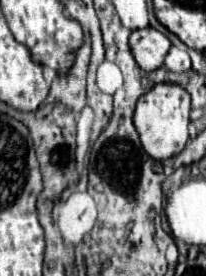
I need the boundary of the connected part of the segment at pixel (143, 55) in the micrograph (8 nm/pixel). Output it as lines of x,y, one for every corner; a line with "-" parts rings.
149,26
143,30
131,32
129,46
131,46
131,54
137,62
137,66
145,72
151,72
151,70
157,70
159,66
163,66
163,60
171,48
171,42
165,34
161,34
159,30

